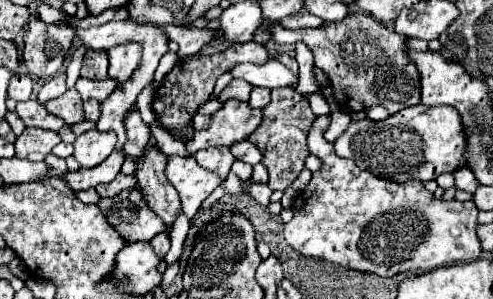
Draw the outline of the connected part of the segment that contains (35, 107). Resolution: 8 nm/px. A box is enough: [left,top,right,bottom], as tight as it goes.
[17,100,67,132]

